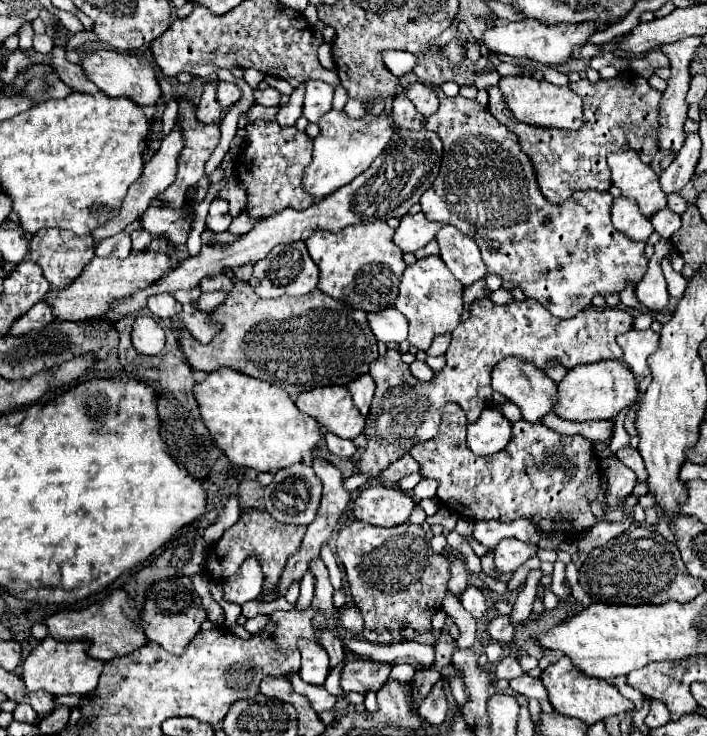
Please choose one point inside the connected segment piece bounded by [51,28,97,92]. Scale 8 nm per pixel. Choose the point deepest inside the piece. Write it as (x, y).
(71, 73)

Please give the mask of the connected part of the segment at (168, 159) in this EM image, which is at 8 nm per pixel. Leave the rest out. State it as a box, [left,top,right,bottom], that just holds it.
[91,130,183,242]

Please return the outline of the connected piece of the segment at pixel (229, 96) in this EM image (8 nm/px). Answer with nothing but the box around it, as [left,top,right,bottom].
[217,82,243,108]

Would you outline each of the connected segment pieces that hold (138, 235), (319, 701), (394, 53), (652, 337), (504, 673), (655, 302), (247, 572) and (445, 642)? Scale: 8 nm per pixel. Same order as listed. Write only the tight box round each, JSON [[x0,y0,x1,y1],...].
[[131,230,153,250],[289,674,337,712],[383,50,419,76],[617,330,659,378],[493,656,523,680],[635,240,671,312],[223,556,265,606],[433,632,455,666]]

